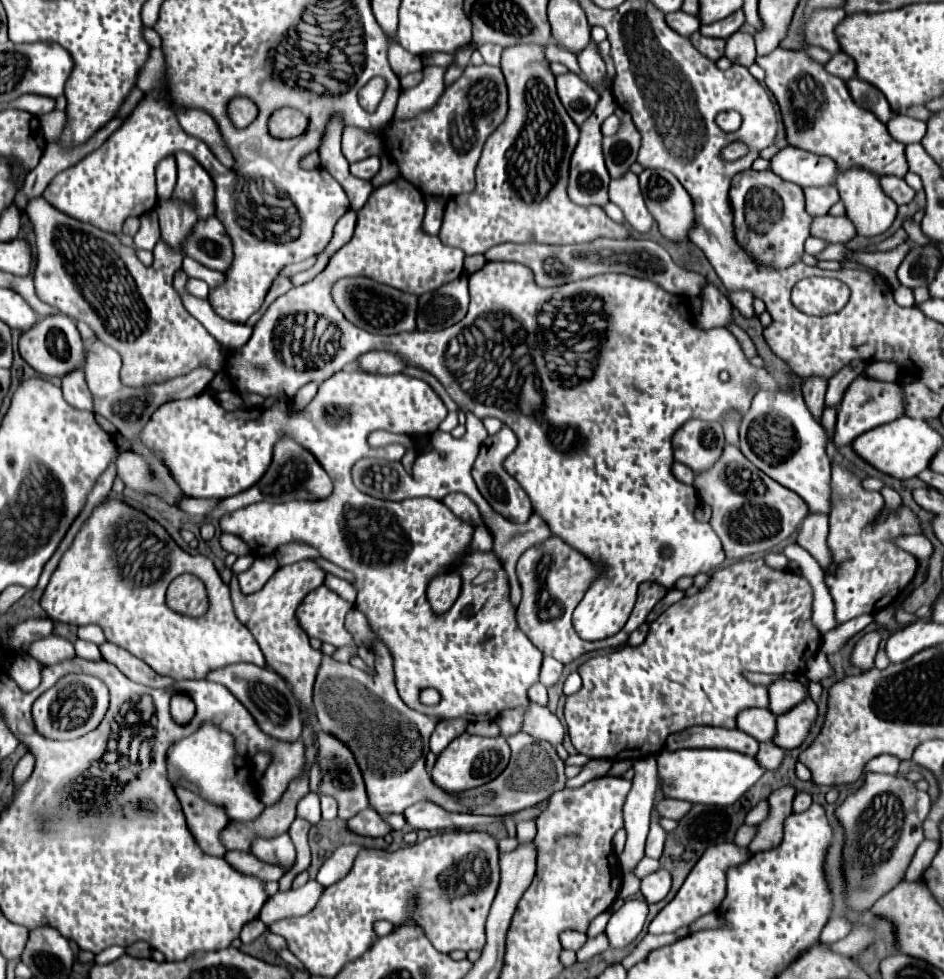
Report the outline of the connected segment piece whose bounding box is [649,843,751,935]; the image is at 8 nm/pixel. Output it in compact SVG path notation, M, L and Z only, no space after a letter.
M723 843L723 845L711 845L705 849L703 857L697 861L697 865L691 869L689 877L685 879L679 893L673 897L671 903L667 903L659 915L651 921L649 933L661 935L661 933L675 933L681 927L687 927L701 915L707 915L711 911L717 911L721 901L725 899L725 871L733 865L739 865L751 857L751 851L747 847L739 847L735 843Z

